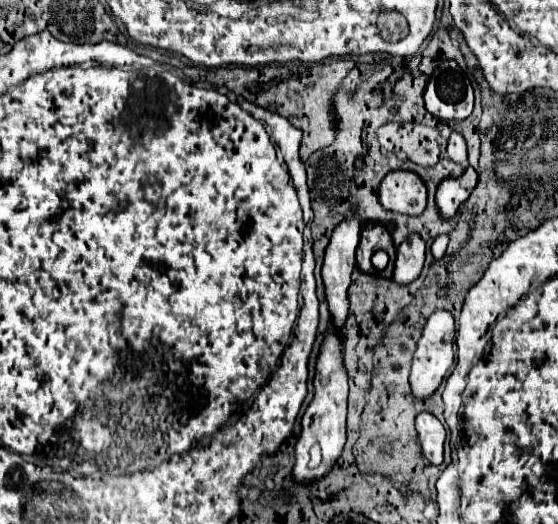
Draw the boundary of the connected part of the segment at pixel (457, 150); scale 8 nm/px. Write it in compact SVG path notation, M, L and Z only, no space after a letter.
M451 132L449 136L449 146L447 146L447 156L459 164L461 168L467 168L469 166L469 160L467 160L467 146L465 146L465 140L461 134L457 132Z

